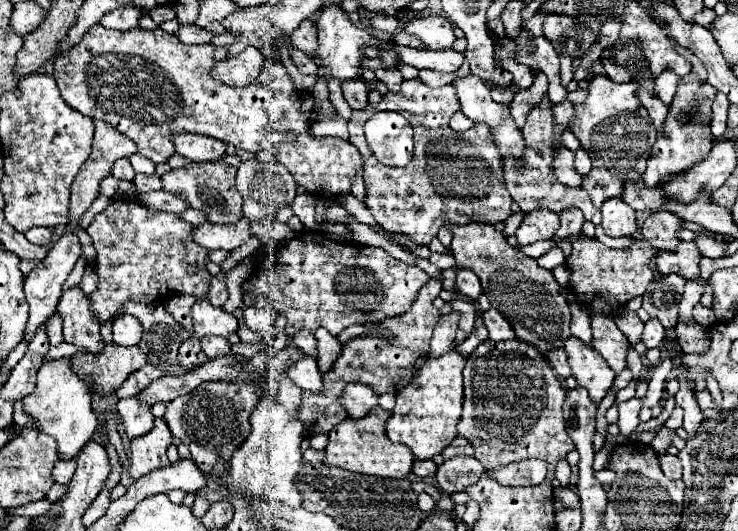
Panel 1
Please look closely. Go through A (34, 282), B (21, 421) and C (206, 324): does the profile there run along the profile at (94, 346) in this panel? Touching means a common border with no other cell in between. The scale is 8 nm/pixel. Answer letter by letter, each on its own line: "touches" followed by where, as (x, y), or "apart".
A: touches (57, 302)
B: apart
C: apart

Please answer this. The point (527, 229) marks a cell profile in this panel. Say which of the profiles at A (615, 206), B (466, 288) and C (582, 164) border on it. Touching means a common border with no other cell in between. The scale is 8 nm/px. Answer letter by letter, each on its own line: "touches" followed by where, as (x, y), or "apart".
A: apart
B: apart
C: apart

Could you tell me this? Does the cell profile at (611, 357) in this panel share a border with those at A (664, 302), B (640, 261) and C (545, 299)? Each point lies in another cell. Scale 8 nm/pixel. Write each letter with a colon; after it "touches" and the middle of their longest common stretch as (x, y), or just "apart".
A: apart
B: touches (600, 310)
C: apart

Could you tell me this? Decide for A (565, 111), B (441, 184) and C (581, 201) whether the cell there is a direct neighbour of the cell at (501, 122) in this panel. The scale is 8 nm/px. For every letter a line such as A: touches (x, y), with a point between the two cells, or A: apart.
A: apart
B: touches (495, 145)
C: touches (523, 152)

